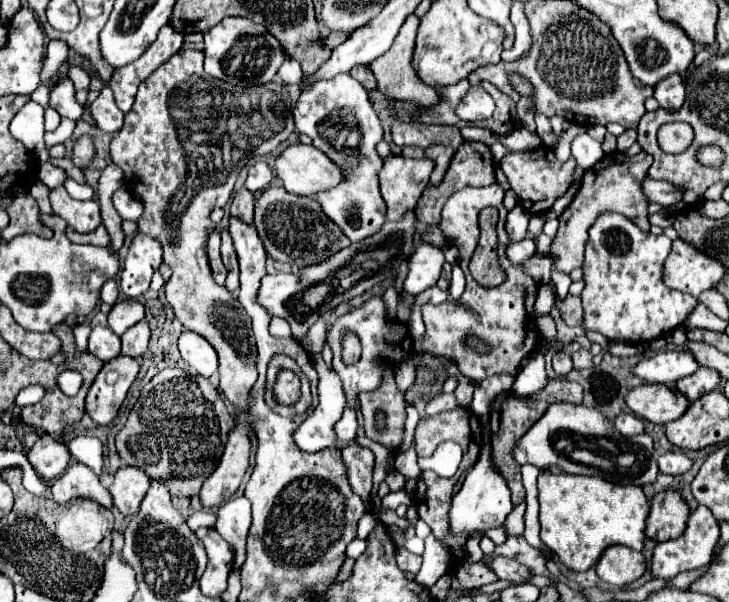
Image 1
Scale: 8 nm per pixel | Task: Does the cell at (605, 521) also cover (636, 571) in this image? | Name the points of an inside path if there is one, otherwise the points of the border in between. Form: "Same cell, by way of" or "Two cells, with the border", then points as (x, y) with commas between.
Two cells, with the border (595, 567), (596, 563), (598, 562), (598, 559), (602, 556), (602, 553), (608, 547), (610, 547), (610, 545), (625, 545), (630, 549), (641, 551)

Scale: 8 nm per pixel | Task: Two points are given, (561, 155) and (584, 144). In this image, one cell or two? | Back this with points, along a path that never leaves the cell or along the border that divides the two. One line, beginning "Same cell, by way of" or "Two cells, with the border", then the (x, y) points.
Two cells, with the border (571, 158), (571, 142), (573, 141), (573, 138), (577, 136), (578, 133), (581, 133), (582, 129)

